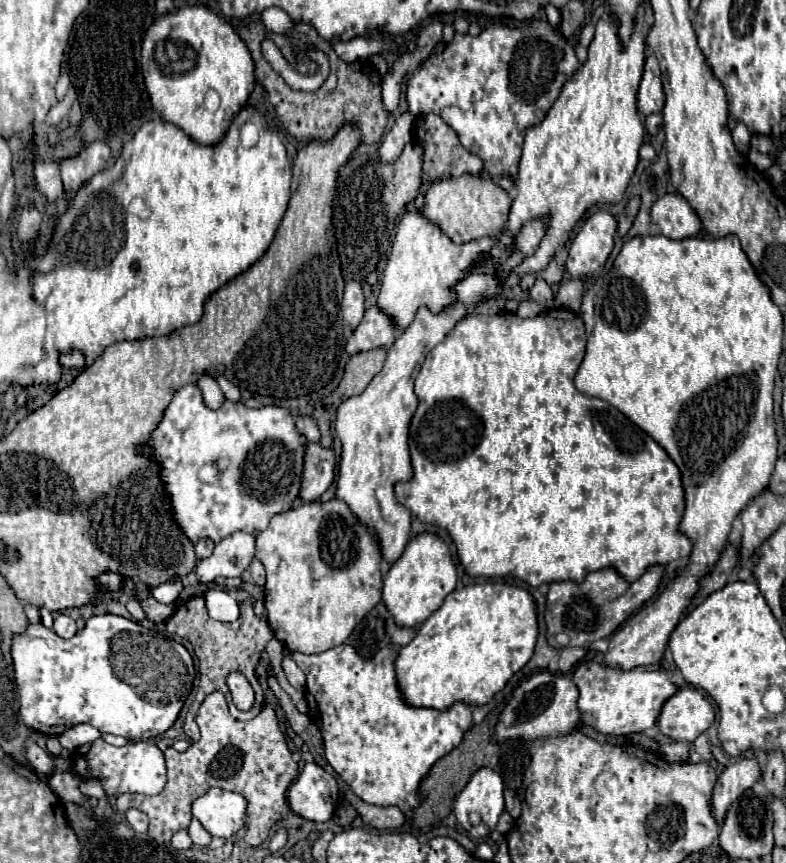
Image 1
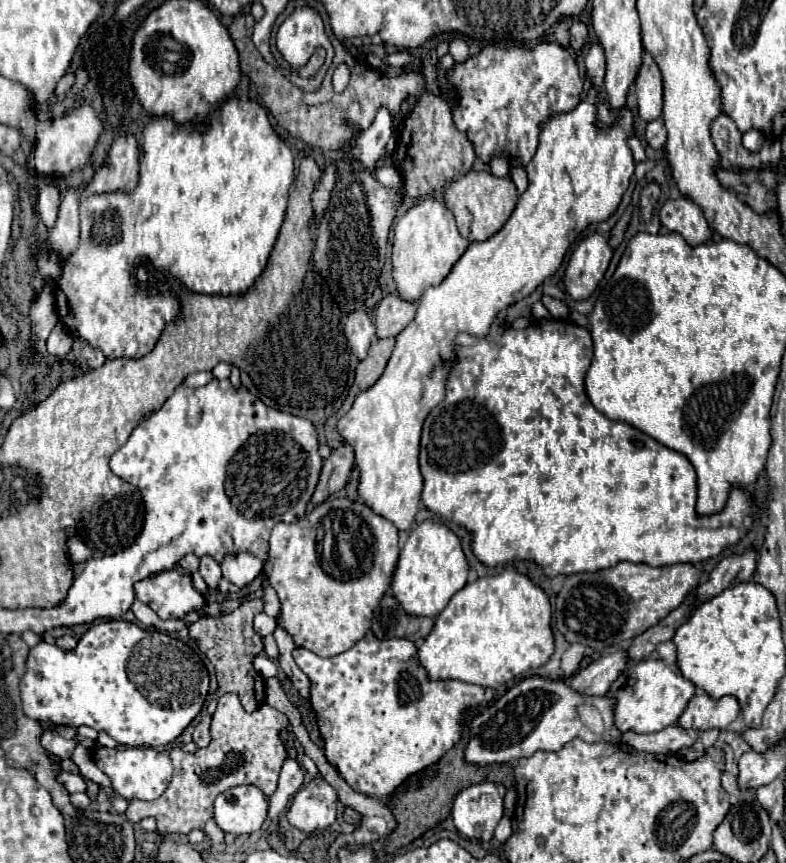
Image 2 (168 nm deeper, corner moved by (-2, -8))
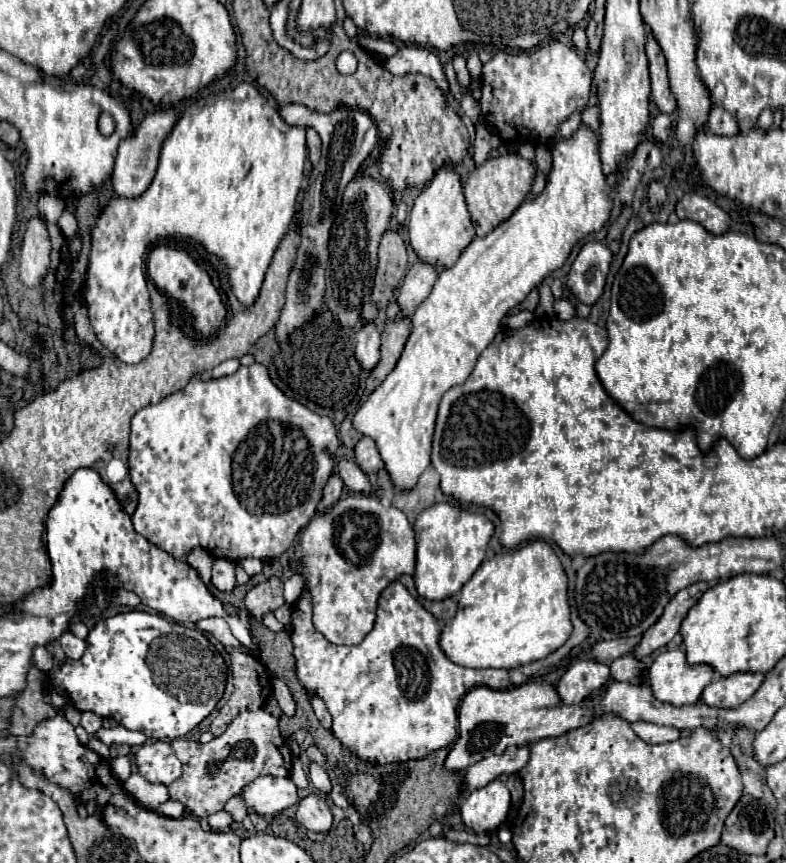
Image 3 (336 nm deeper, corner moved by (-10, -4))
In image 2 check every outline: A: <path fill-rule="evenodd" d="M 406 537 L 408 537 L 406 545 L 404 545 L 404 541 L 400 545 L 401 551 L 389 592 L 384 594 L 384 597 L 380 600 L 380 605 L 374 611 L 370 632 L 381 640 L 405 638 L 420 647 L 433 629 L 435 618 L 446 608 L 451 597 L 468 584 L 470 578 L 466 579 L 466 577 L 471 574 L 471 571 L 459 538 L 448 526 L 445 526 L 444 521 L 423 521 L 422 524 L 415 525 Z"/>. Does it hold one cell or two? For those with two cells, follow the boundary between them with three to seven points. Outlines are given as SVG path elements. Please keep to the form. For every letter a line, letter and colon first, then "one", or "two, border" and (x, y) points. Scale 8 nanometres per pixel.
A: two, border (390, 591), (395, 600), (407, 613), (414, 616), (430, 616), (434, 618)

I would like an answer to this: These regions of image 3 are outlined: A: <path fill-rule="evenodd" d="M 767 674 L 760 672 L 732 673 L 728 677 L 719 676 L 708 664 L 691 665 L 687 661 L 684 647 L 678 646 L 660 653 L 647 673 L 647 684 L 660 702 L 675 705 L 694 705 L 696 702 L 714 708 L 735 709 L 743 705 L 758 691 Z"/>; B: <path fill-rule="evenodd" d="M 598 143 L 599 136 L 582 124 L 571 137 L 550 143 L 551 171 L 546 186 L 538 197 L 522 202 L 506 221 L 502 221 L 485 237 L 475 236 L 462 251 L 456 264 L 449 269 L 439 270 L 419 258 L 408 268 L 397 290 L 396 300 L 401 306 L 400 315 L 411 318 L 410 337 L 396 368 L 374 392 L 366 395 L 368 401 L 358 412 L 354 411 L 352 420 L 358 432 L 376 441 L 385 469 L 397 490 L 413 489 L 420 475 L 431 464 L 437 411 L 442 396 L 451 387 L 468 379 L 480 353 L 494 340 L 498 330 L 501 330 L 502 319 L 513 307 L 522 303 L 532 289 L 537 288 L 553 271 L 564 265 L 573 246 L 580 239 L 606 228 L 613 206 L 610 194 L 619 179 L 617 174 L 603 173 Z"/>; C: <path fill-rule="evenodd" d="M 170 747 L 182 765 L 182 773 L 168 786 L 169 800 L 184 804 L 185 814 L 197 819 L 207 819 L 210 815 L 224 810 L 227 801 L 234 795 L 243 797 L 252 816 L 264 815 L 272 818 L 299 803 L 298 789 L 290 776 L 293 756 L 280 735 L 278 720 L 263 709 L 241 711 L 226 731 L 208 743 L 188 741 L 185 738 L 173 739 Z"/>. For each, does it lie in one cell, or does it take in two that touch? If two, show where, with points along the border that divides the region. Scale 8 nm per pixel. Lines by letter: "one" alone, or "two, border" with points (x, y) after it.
A: two, border (717, 674), (703, 689), (698, 699), (699, 701)
B: two, border (440, 270), (430, 292), (413, 311), (410, 315), (411, 317)
C: two, border (289, 776), (258, 776), (246, 784), (239, 794)

